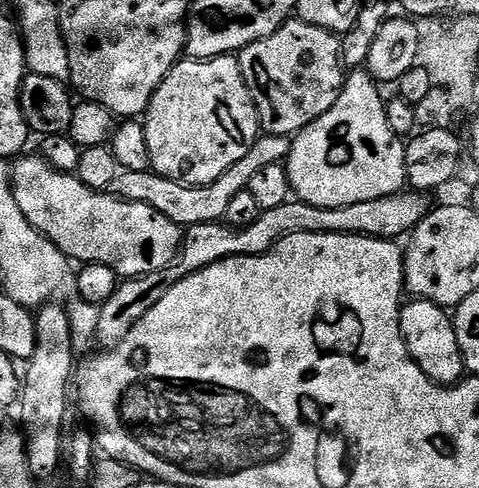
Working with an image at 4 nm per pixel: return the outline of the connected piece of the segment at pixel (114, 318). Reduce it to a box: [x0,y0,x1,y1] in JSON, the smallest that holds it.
[96,190,430,345]

